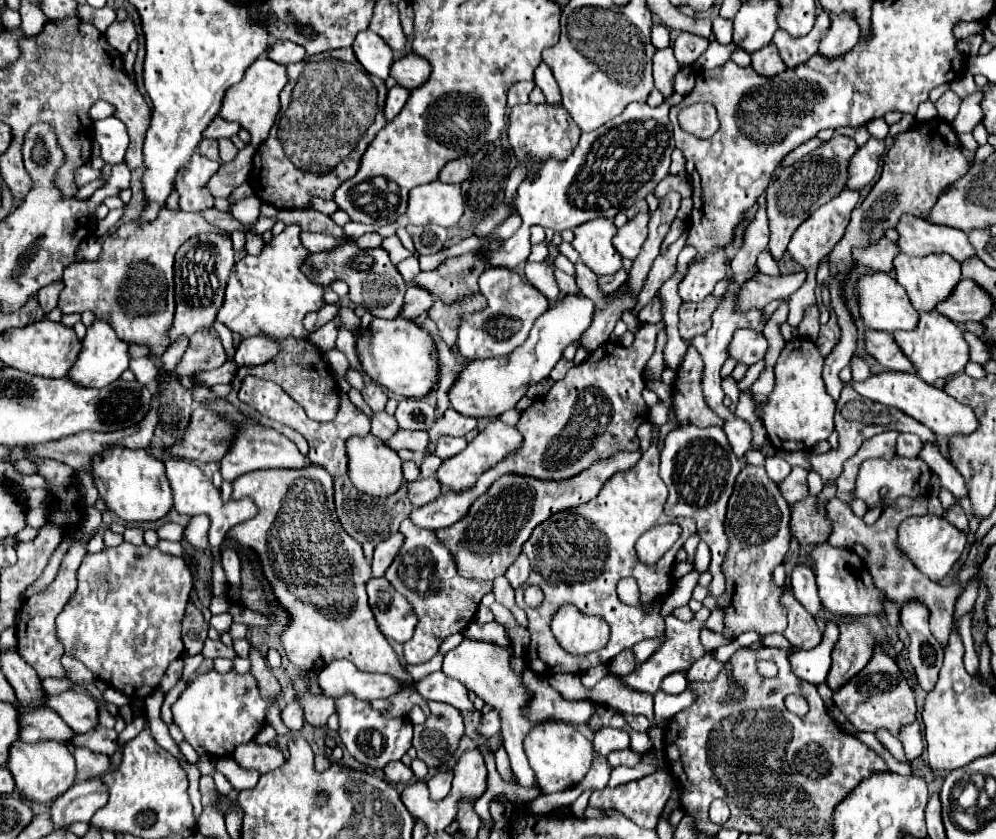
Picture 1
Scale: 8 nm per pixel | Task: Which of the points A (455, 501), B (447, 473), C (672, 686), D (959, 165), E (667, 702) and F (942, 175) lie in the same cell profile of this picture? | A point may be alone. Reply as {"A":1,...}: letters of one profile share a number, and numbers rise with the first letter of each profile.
{"A":1,"B":2,"C":3,"D":4,"E":5,"F":4}

